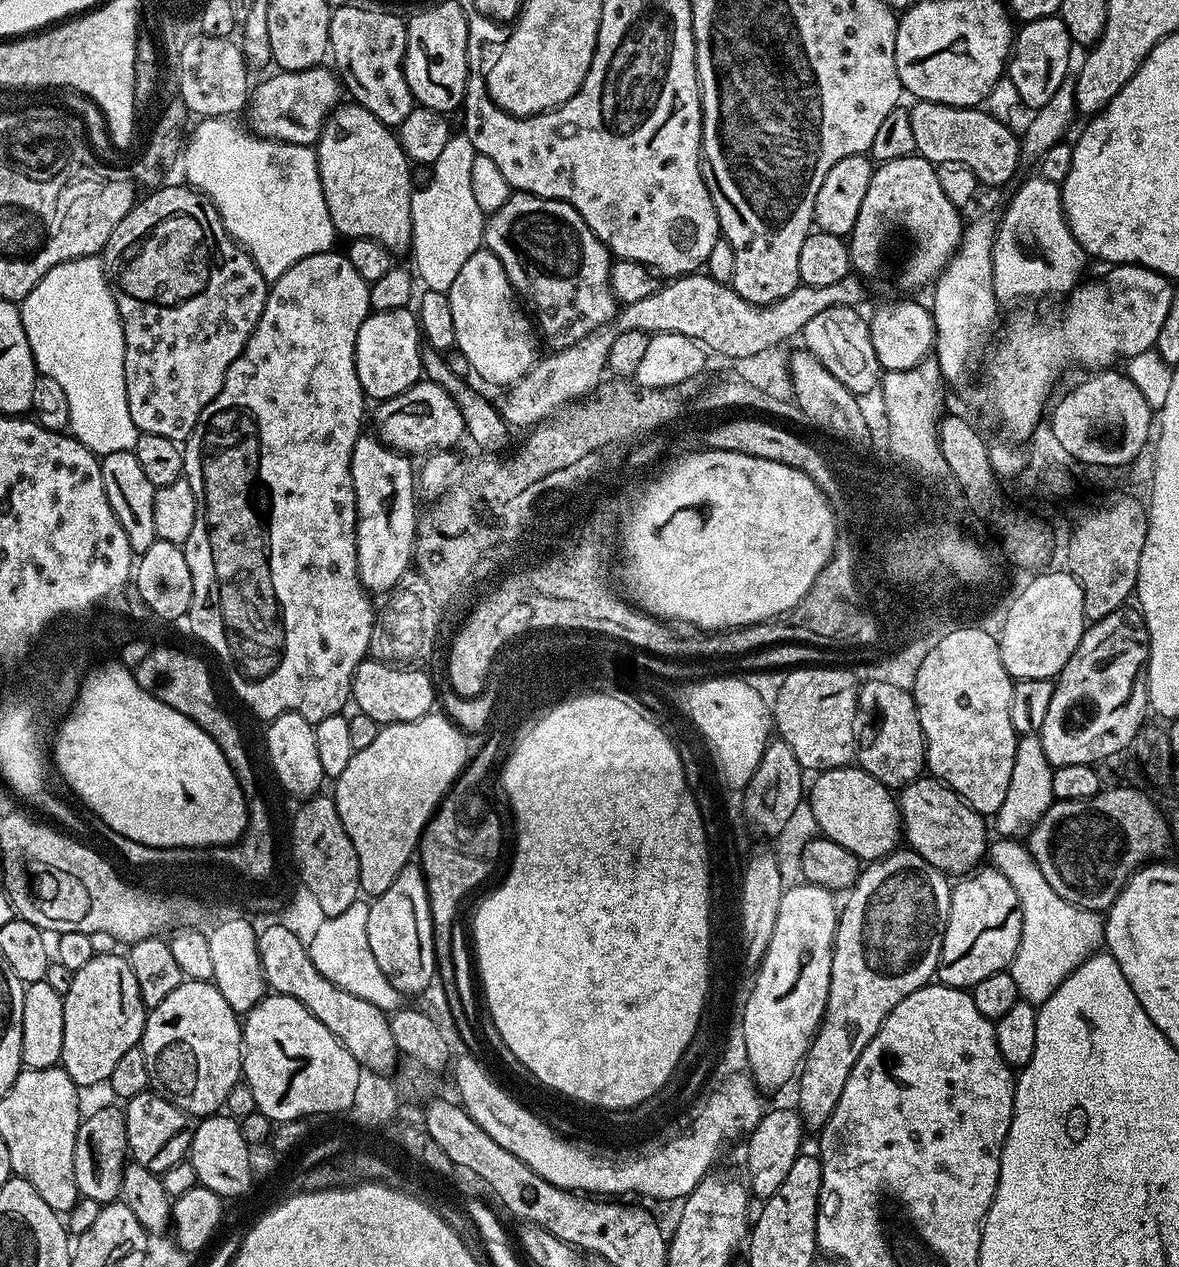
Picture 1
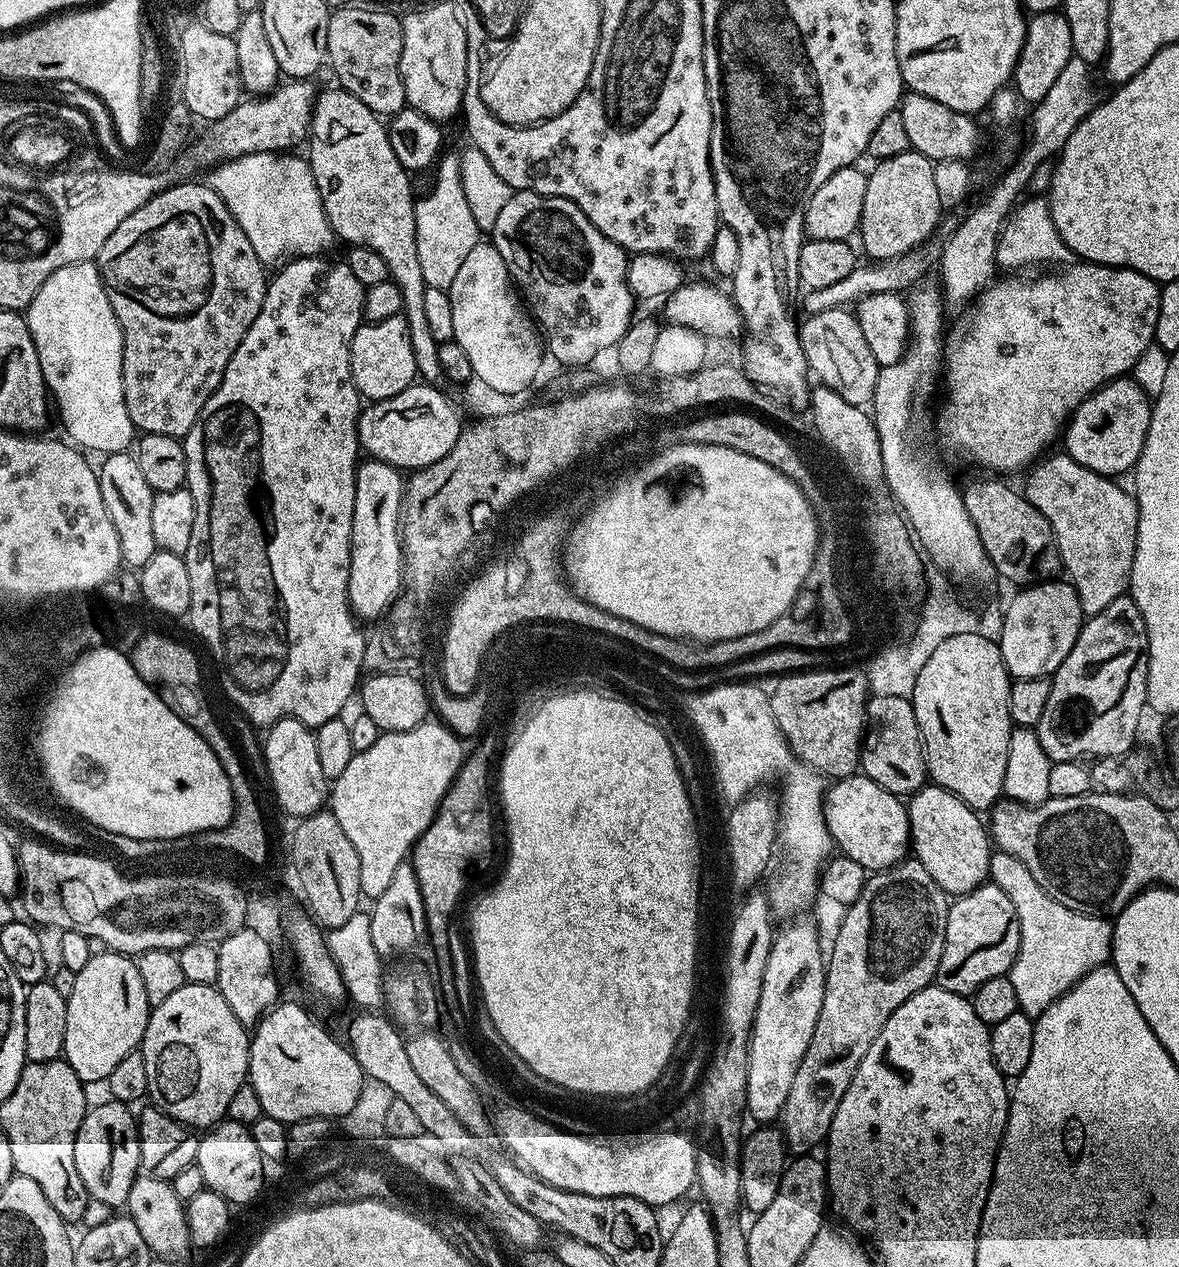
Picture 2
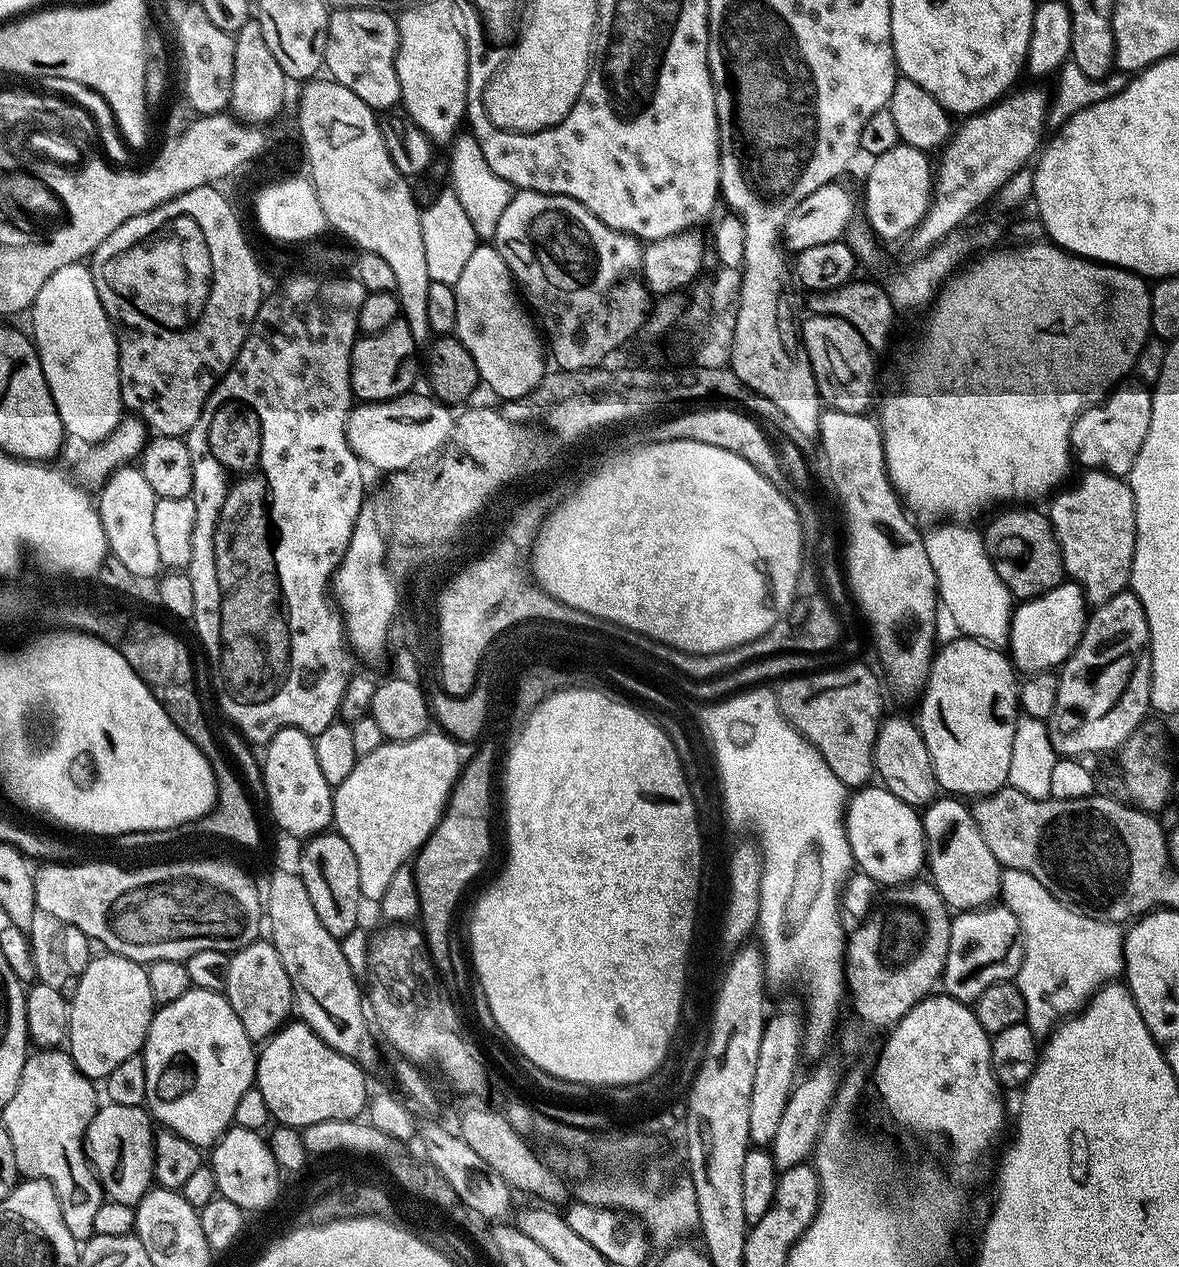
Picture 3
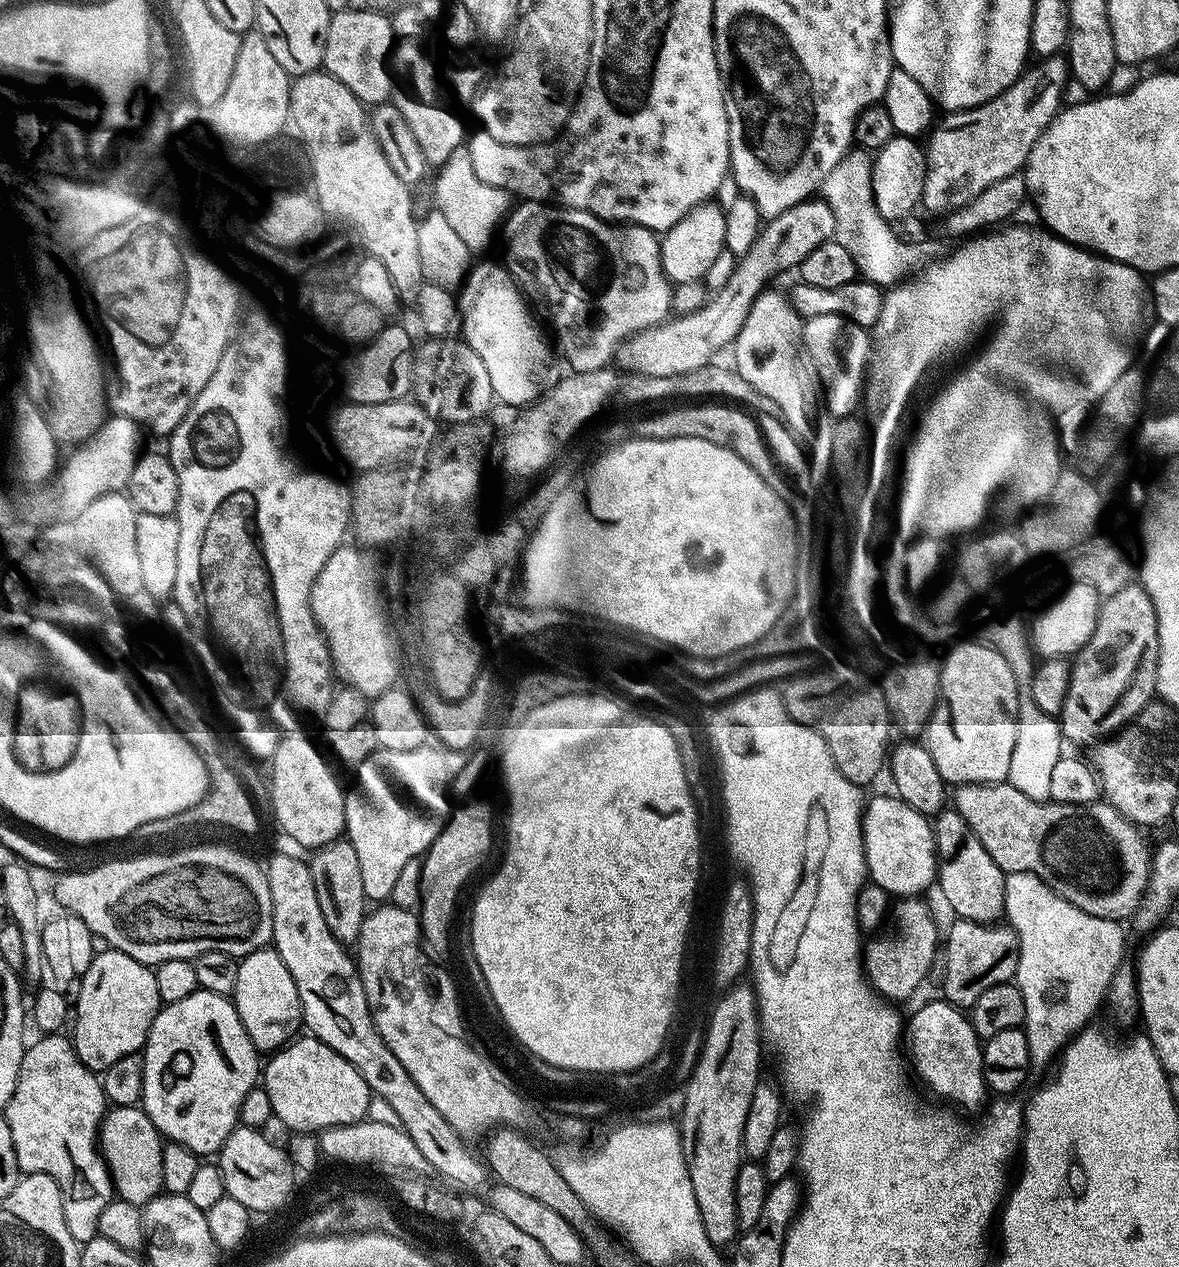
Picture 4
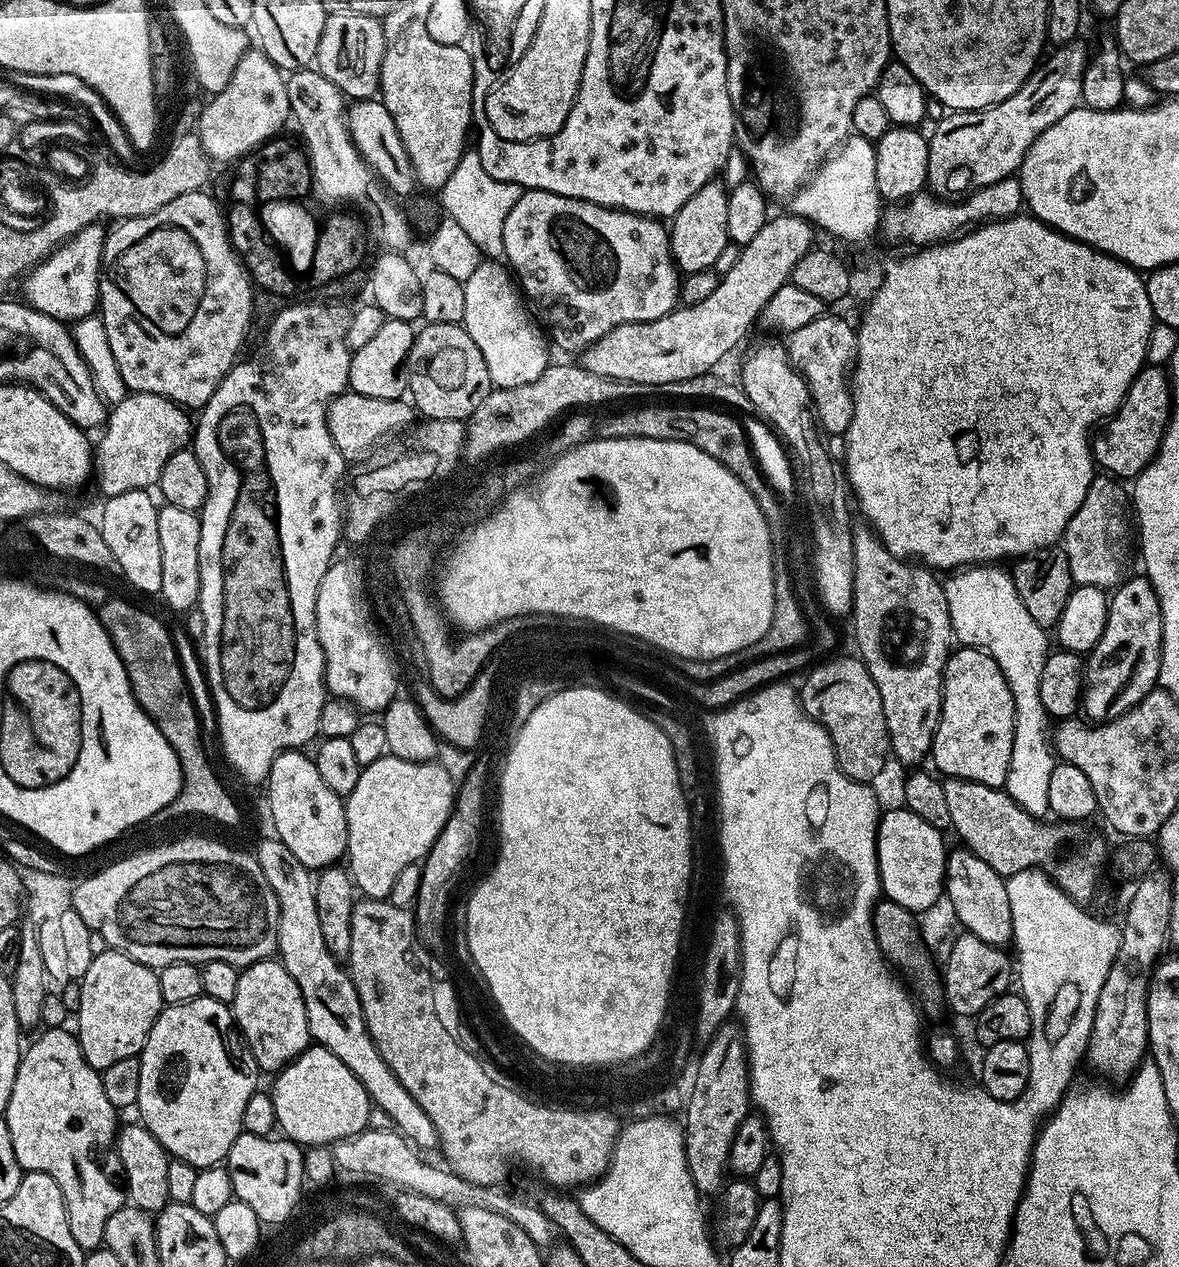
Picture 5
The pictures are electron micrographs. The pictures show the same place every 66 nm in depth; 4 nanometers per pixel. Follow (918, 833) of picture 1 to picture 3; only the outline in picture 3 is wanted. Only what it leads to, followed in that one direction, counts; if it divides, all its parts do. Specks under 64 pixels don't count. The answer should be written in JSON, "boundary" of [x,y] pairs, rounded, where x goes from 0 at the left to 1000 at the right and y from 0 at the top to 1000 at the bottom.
{"boundary":[[[801,627],[783,639],[782,646],[785,667],[785,688],[786,691],[791,691],[790,697],[797,703],[797,708],[801,710],[802,713],[807,718],[830,718],[839,716],[848,706],[850,683],[845,680],[843,674],[840,674],[840,668],[836,668],[836,661],[828,651],[824,637],[817,631]]]}

